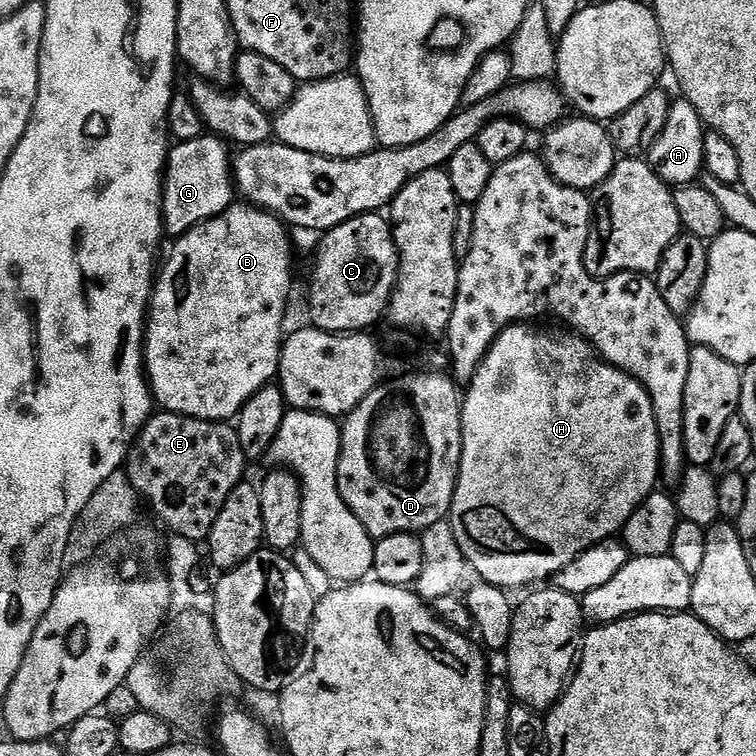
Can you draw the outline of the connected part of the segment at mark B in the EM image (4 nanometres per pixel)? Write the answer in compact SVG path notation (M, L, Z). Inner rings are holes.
M244 202L233 203L222 214L212 220L194 226L184 236L175 237L172 253L158 272L152 290L152 299L146 309L146 335L144 337L144 362L146 379L150 385L152 399L163 411L176 412L179 416L193 416L199 420L231 421L240 415L242 406L258 394L258 390L269 387L277 379L280 370L280 349L285 339L284 307L288 304L288 290L292 286L292 256L288 253L288 236L285 225L272 213L253 208Z

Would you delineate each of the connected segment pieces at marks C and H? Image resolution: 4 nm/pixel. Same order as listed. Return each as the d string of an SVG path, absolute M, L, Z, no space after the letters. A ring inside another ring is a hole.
M366 212L362 216L355 216L350 218L346 222L342 222L338 226L328 229L323 233L322 239L324 240L320 244L320 249L316 252L316 270L312 274L312 289L308 292L308 316L310 319L311 327L321 328L323 332L335 332L337 334L347 334L350 332L363 332L371 329L371 324L376 324L381 319L385 319L388 303L392 300L392 291L396 285L396 279L398 278L398 266L400 265L400 255L396 249L396 243L392 237L392 225L387 219L383 220L383 215L375 212Z
M517 322L504 329L496 341L492 343L492 348L484 355L483 362L478 366L478 370L473 374L470 383L467 385L466 391L462 396L462 407L460 409L460 417L462 418L462 454L460 455L460 473L456 479L456 489L454 490L454 498L452 499L452 510L458 510L462 506L462 484L470 484L474 486L474 490L478 492L480 504L486 502L498 502L500 498L500 486L498 484L486 484L490 480L490 474L482 472L482 458L474 458L474 456L500 456L500 472L516 472L516 480L532 480L532 488L552 488L552 500L550 500L550 518L546 524L542 524L542 508L548 504L548 500L532 500L538 504L524 504L524 500L514 500L516 504L512 504L512 514L514 520L518 522L520 528L526 530L526 534L530 534L532 538L536 538L534 534L538 534L540 544L544 548L546 554L528 554L522 558L516 558L516 562L498 562L498 558L488 560L488 556L482 556L480 560L476 560L478 571L475 573L477 577L485 584L492 584L495 588L505 590L513 590L512 588L524 588L527 584L539 585L541 582L551 581L560 571L562 566L570 566L570 562L574 562L574 558L578 558L578 554L585 552L590 546L594 546L598 542L615 537L617 533L623 529L624 523L643 500L651 495L657 487L656 475L659 477L662 472L662 461L660 459L660 431L656 425L654 418L654 406L648 397L648 391L645 390L643 384L638 383L630 374L626 374L620 368L616 368L613 364L609 364L603 359L599 352L592 347L590 341L584 339L579 332L575 330L560 330L564 332L543 332L540 328L532 328L531 323Z

